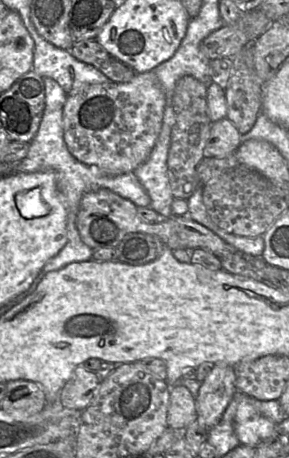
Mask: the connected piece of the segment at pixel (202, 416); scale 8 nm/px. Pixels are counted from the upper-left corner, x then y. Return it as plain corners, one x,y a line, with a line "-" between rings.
215,364
201,382
195,398
197,420
206,430
216,426
237,392
236,369
227,364

